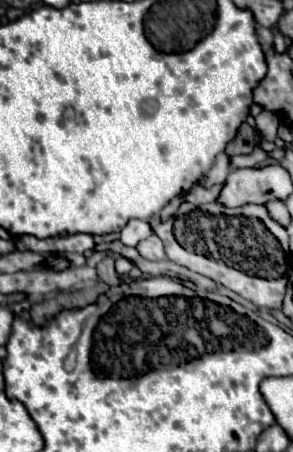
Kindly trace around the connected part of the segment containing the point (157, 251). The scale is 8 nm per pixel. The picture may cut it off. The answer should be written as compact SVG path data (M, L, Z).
M151 235L145 241L141 241L137 245L137 251L147 261L163 261L165 259L165 249L163 249L163 243L157 235Z

